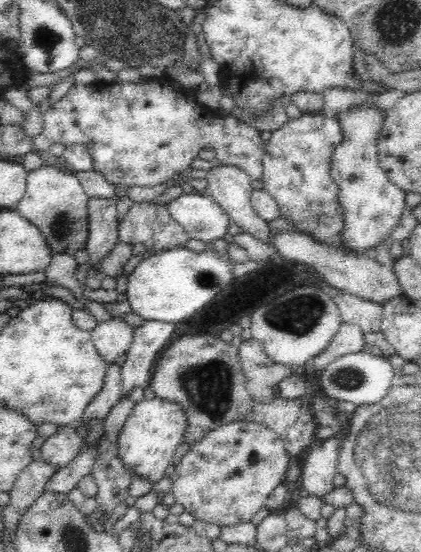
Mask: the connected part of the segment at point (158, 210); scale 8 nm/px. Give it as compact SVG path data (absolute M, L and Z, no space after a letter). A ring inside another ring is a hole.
M133 203L123 220L117 219L119 242L145 245L157 253L187 244L189 236L173 220L167 204Z

